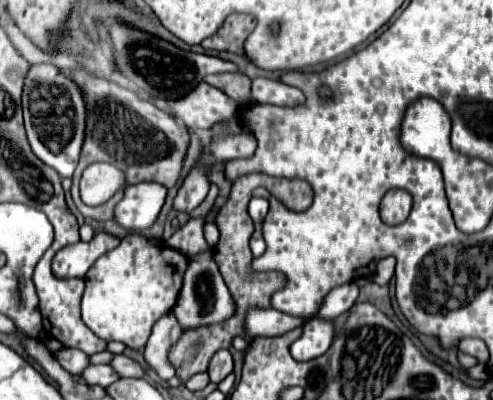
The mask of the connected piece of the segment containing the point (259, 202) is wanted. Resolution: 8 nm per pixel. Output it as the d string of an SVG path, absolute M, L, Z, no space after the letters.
M252 197L249 201L249 214L255 222L255 236L253 236L253 256L257 256L257 236L261 236L261 222L267 216L269 202L262 197Z

